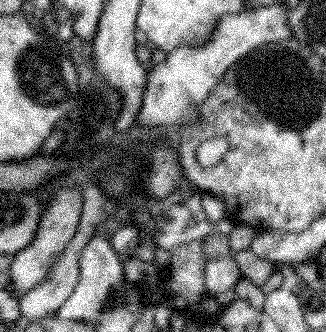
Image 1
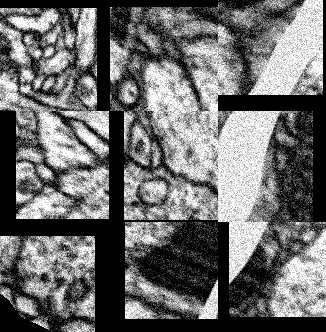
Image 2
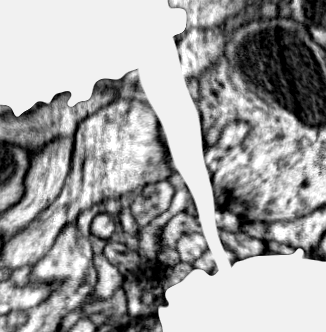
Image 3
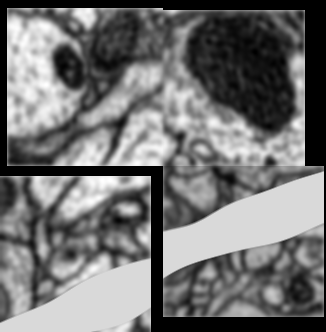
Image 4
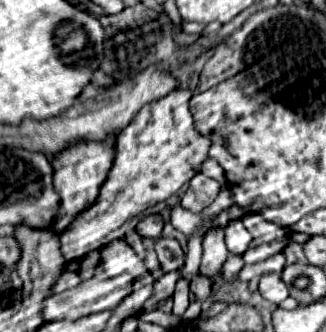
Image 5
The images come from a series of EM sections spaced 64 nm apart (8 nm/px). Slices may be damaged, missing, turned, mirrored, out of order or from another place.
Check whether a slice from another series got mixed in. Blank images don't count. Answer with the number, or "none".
none

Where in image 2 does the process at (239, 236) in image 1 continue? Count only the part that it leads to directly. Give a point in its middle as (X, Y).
(64, 151)

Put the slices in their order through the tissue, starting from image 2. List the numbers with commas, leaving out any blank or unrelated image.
2, 4, 5, 3, 1

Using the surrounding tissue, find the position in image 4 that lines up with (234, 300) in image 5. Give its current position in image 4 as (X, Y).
(233, 301)

